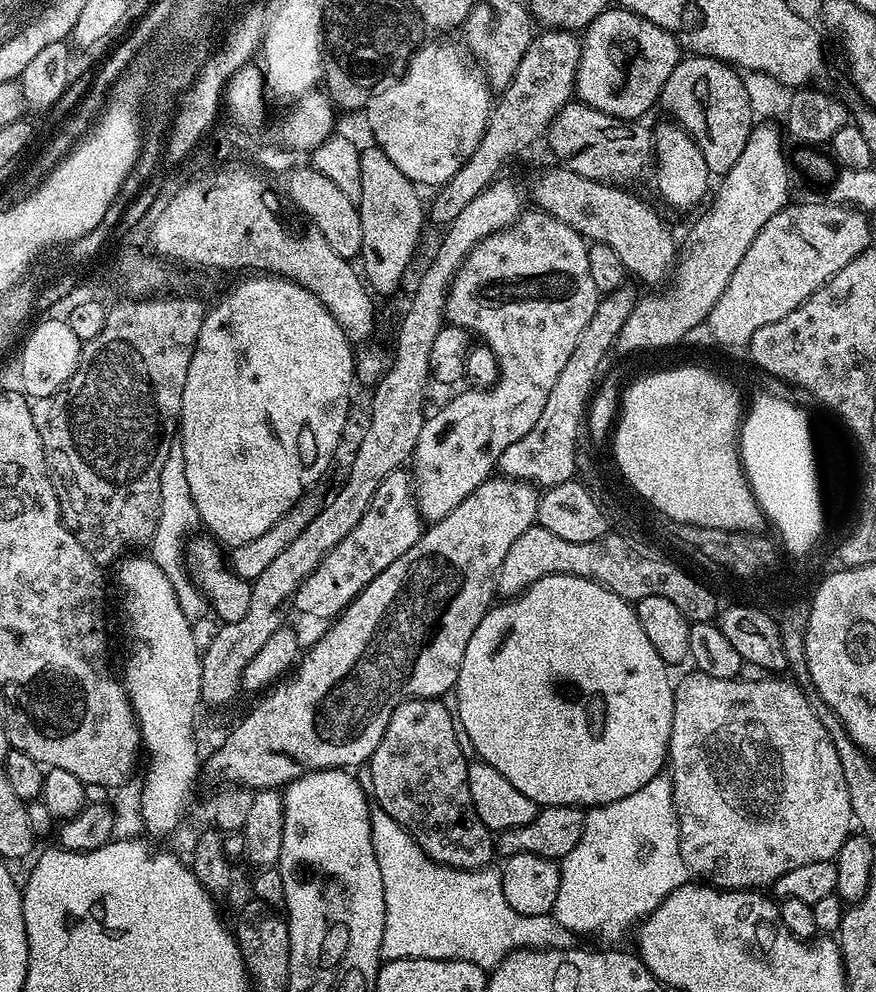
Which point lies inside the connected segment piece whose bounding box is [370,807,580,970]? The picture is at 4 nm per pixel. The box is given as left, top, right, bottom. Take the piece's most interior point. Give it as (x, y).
(436, 912)

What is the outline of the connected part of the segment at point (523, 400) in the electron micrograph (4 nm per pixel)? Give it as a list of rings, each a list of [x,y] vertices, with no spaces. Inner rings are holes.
[[[539,210],[531,211],[525,211],[512,227],[506,228],[494,236],[489,236],[487,240],[483,240],[464,259],[458,274],[452,279],[452,285],[448,288],[448,297],[444,307],[447,323],[457,328],[465,329],[469,333],[475,334],[477,332],[480,335],[479,339],[487,344],[490,350],[494,350],[494,354],[500,360],[500,378],[492,388],[467,390],[468,392],[462,393],[461,396],[454,397],[449,404],[442,405],[433,416],[431,413],[425,419],[422,426],[422,434],[418,434],[418,446],[412,452],[410,461],[410,475],[414,481],[414,495],[420,509],[420,515],[425,521],[435,522],[446,518],[446,514],[450,514],[450,510],[454,510],[454,506],[458,506],[466,497],[474,494],[474,490],[478,490],[478,486],[482,486],[482,482],[489,480],[493,473],[497,471],[496,463],[498,458],[502,458],[504,451],[513,442],[518,442],[518,438],[522,438],[522,434],[529,432],[533,428],[534,422],[538,422],[542,409],[546,407],[546,398],[550,398],[550,390],[554,390],[554,382],[558,382],[558,374],[562,374],[562,366],[566,366],[566,362],[570,362],[570,354],[574,354],[574,346],[578,346],[578,338],[582,338],[582,330],[586,330],[590,318],[594,318],[594,310],[600,305],[602,293],[594,286],[594,278],[590,278],[588,244],[584,237],[579,236],[570,226],[566,226],[566,222],[562,222],[550,214]]]

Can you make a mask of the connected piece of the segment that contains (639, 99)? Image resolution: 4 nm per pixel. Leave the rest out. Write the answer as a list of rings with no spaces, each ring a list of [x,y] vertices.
[[[610,6],[588,28],[583,29],[580,40],[580,61],[576,71],[575,95],[594,110],[612,115],[616,119],[639,121],[653,107],[657,107],[662,86],[666,86],[666,78],[674,74],[674,66],[682,59],[679,42],[662,26],[642,18],[638,14],[628,12],[619,6]]]

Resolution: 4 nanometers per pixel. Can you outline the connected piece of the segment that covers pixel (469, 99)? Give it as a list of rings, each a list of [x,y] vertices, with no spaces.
[[[436,38],[433,44],[421,43],[403,76],[373,91],[368,100],[366,115],[368,128],[376,139],[373,140],[375,147],[382,149],[386,158],[390,158],[390,162],[394,162],[394,166],[398,166],[398,170],[402,170],[402,174],[406,174],[406,178],[410,178],[417,186],[439,186],[454,178],[460,165],[472,157],[482,134],[488,128],[488,118],[494,107],[493,93],[479,67],[467,68],[464,65],[465,53],[461,52],[448,38]]]

